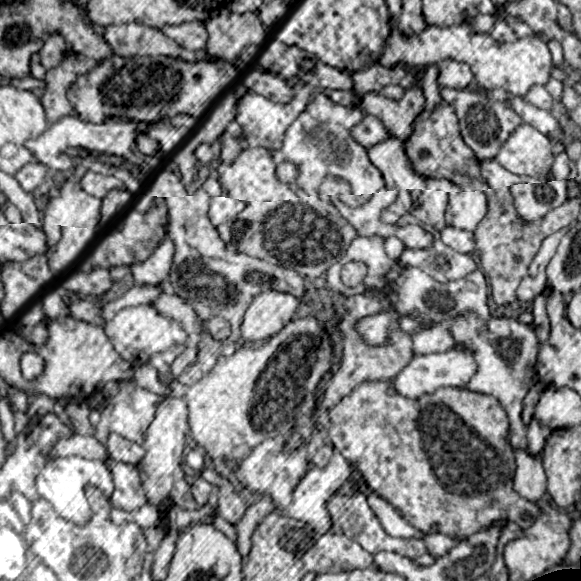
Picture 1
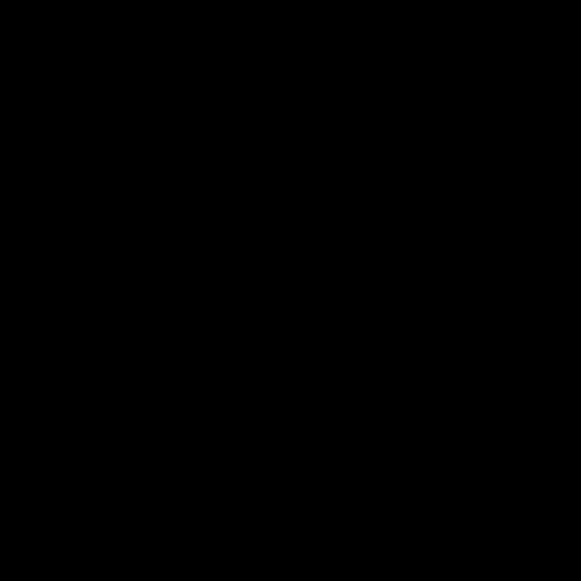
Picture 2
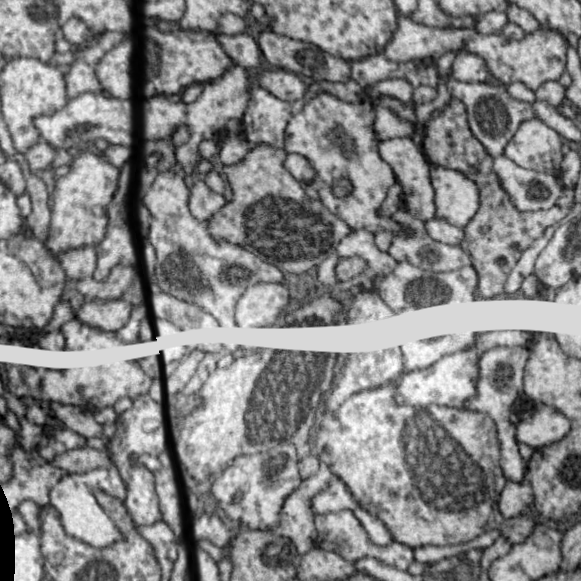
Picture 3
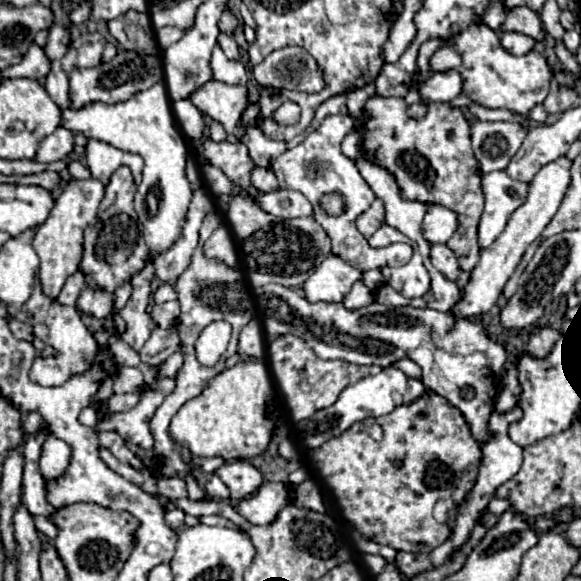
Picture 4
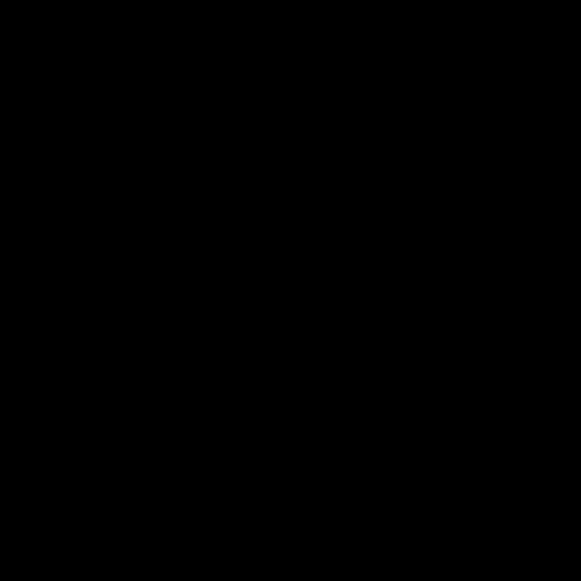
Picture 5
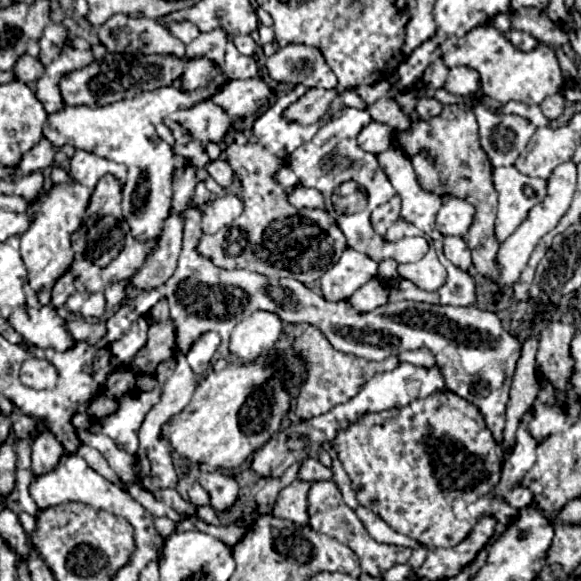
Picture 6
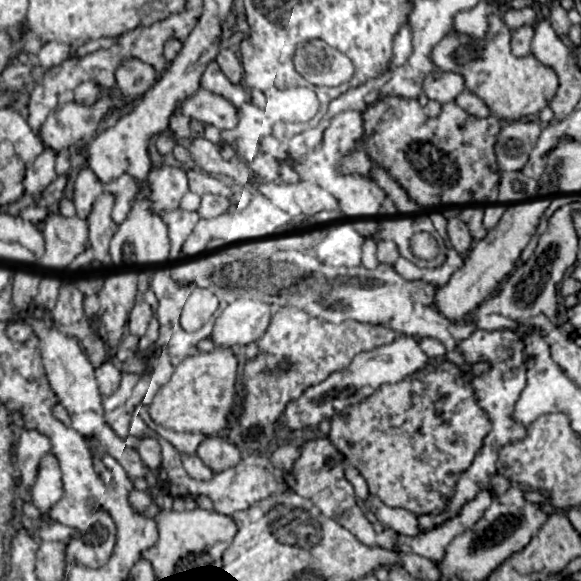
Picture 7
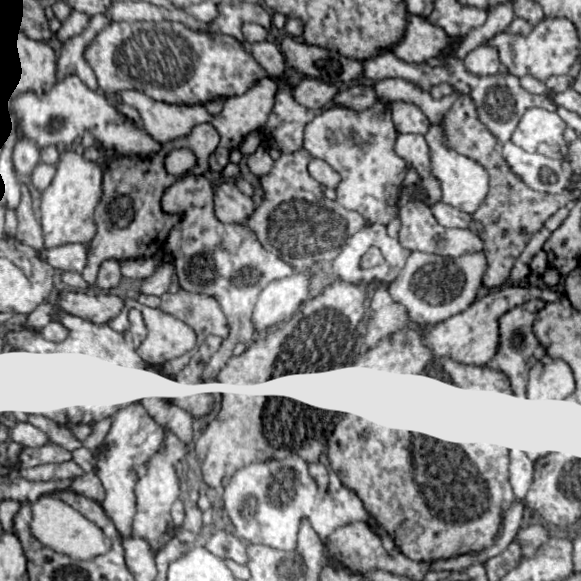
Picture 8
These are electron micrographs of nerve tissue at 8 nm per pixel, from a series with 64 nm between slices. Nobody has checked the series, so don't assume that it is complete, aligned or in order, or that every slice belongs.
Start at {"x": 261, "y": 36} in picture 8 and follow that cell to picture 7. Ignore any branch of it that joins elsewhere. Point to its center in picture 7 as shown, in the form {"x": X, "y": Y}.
{"x": 227, "y": 60}

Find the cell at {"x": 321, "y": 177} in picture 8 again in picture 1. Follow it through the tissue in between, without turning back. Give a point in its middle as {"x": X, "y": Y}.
{"x": 287, "y": 172}

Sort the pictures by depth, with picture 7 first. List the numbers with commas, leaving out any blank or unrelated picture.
7, 4, 6, 1, 3, 8

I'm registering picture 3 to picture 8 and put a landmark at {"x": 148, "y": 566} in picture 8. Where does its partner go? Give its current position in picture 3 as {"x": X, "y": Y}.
{"x": 171, "y": 558}

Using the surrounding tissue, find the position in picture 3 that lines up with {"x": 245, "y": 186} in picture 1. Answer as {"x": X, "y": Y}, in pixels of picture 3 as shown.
{"x": 244, "y": 177}

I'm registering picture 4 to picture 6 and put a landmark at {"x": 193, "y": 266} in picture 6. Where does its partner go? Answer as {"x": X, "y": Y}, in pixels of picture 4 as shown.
{"x": 209, "y": 260}

